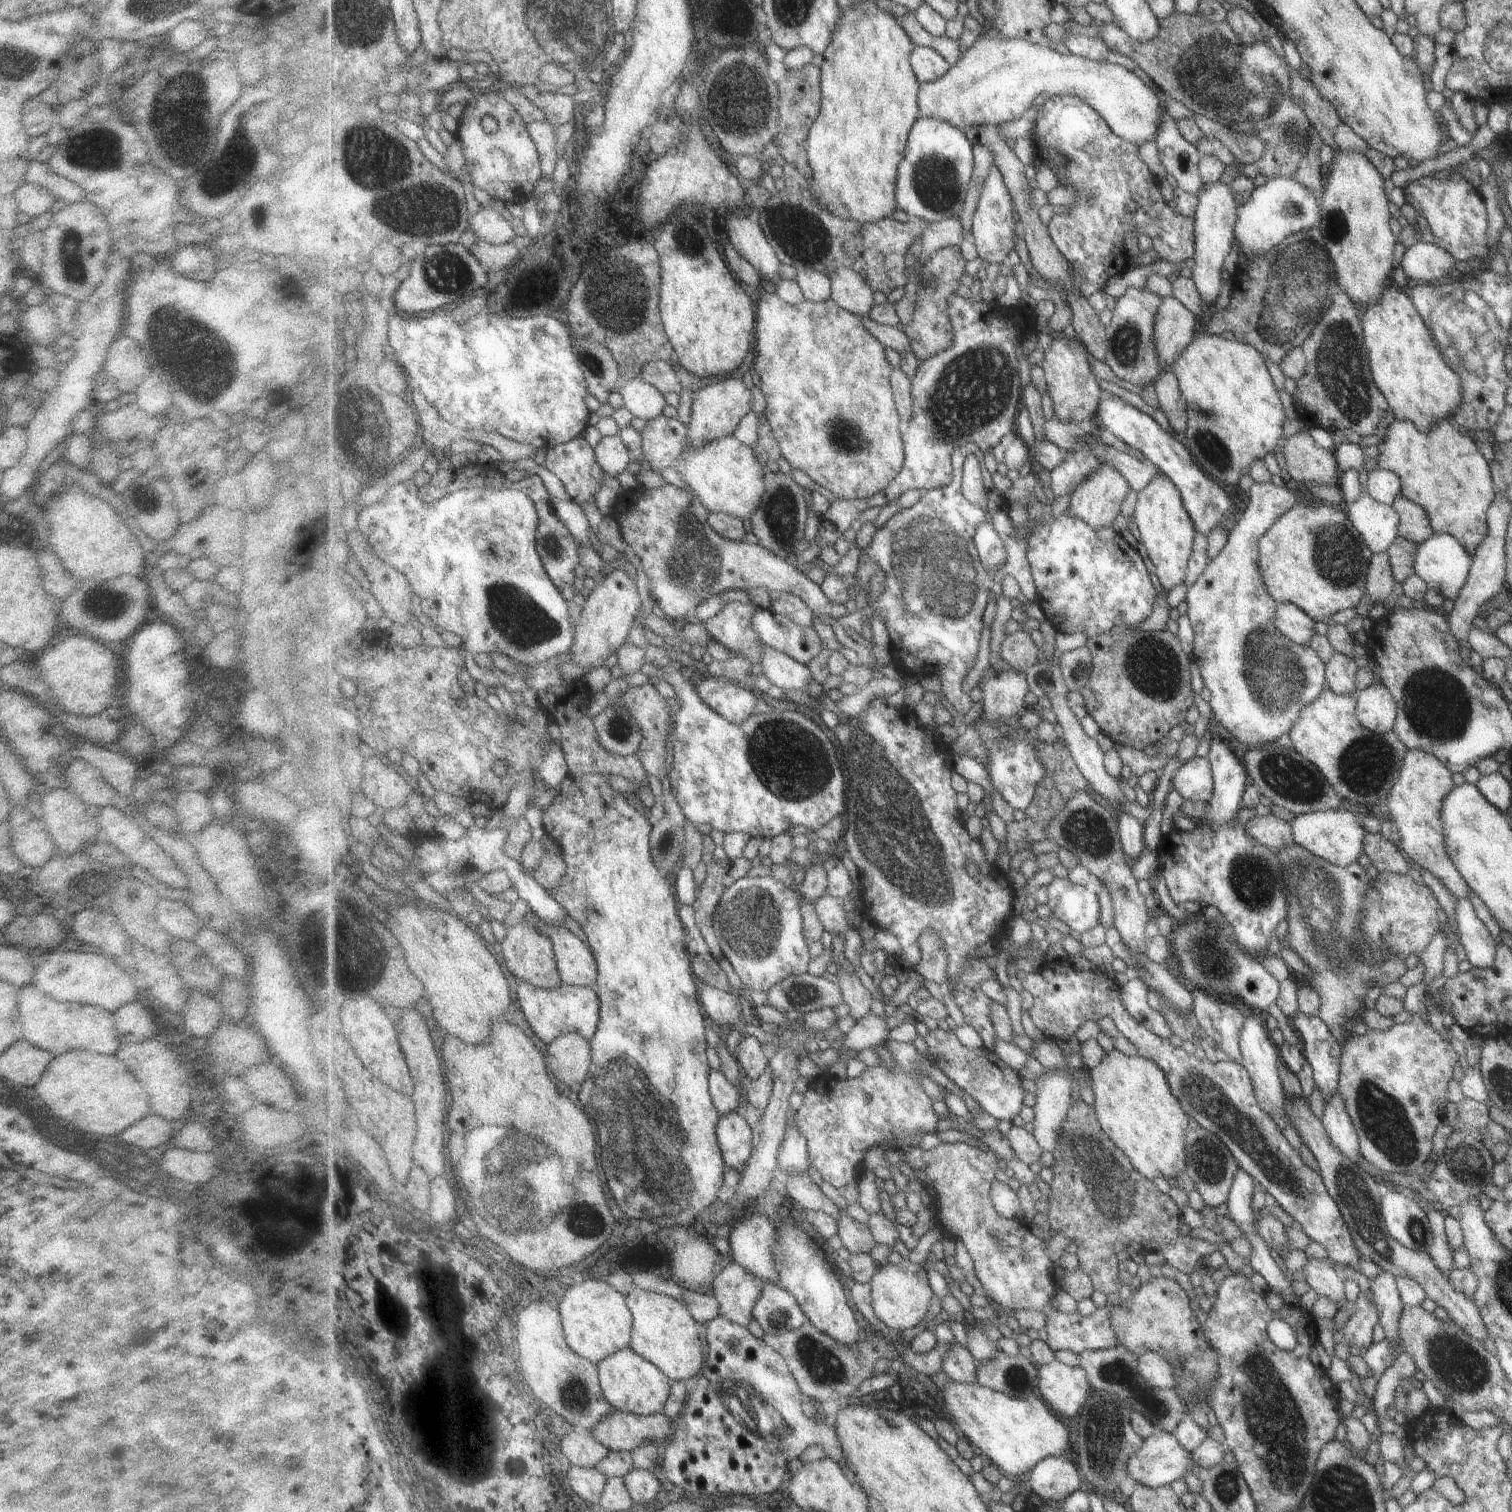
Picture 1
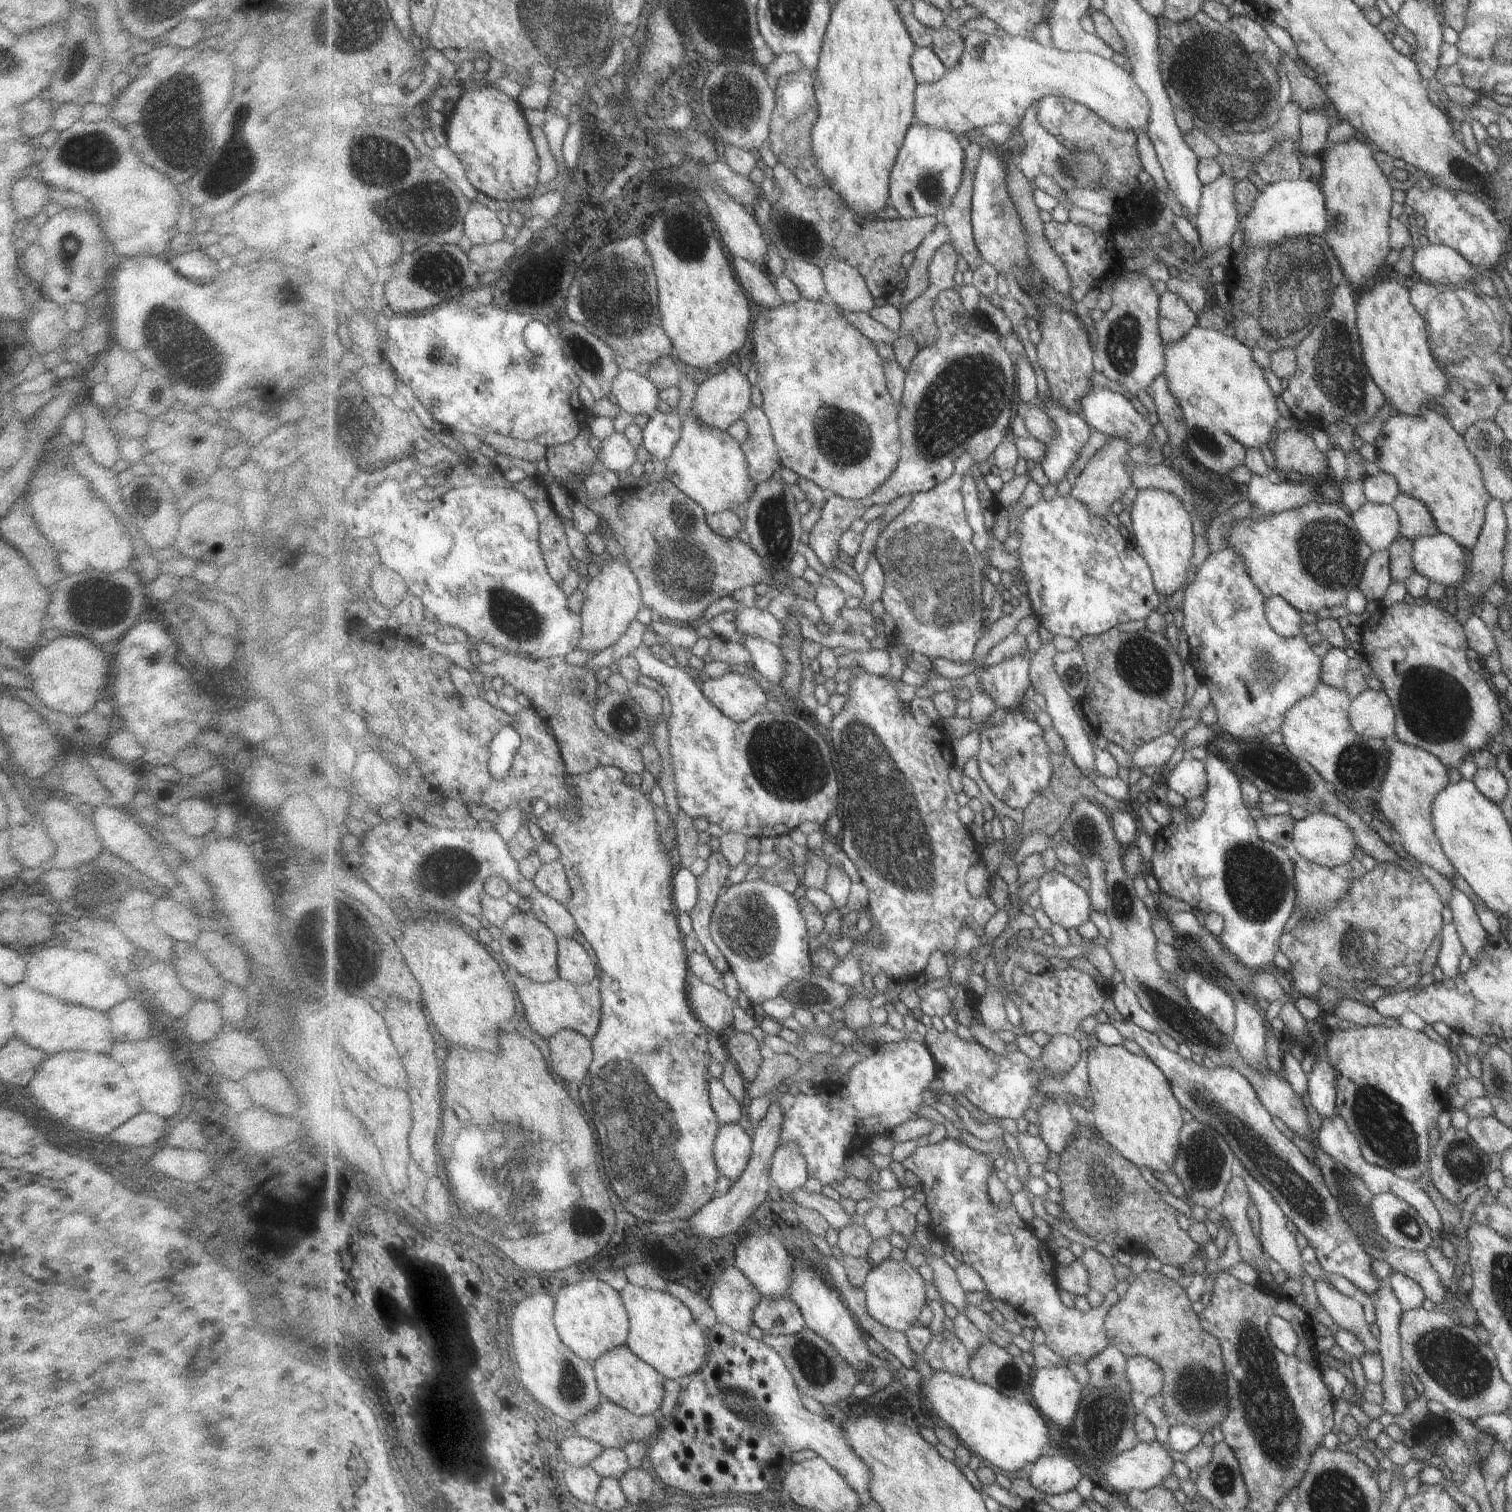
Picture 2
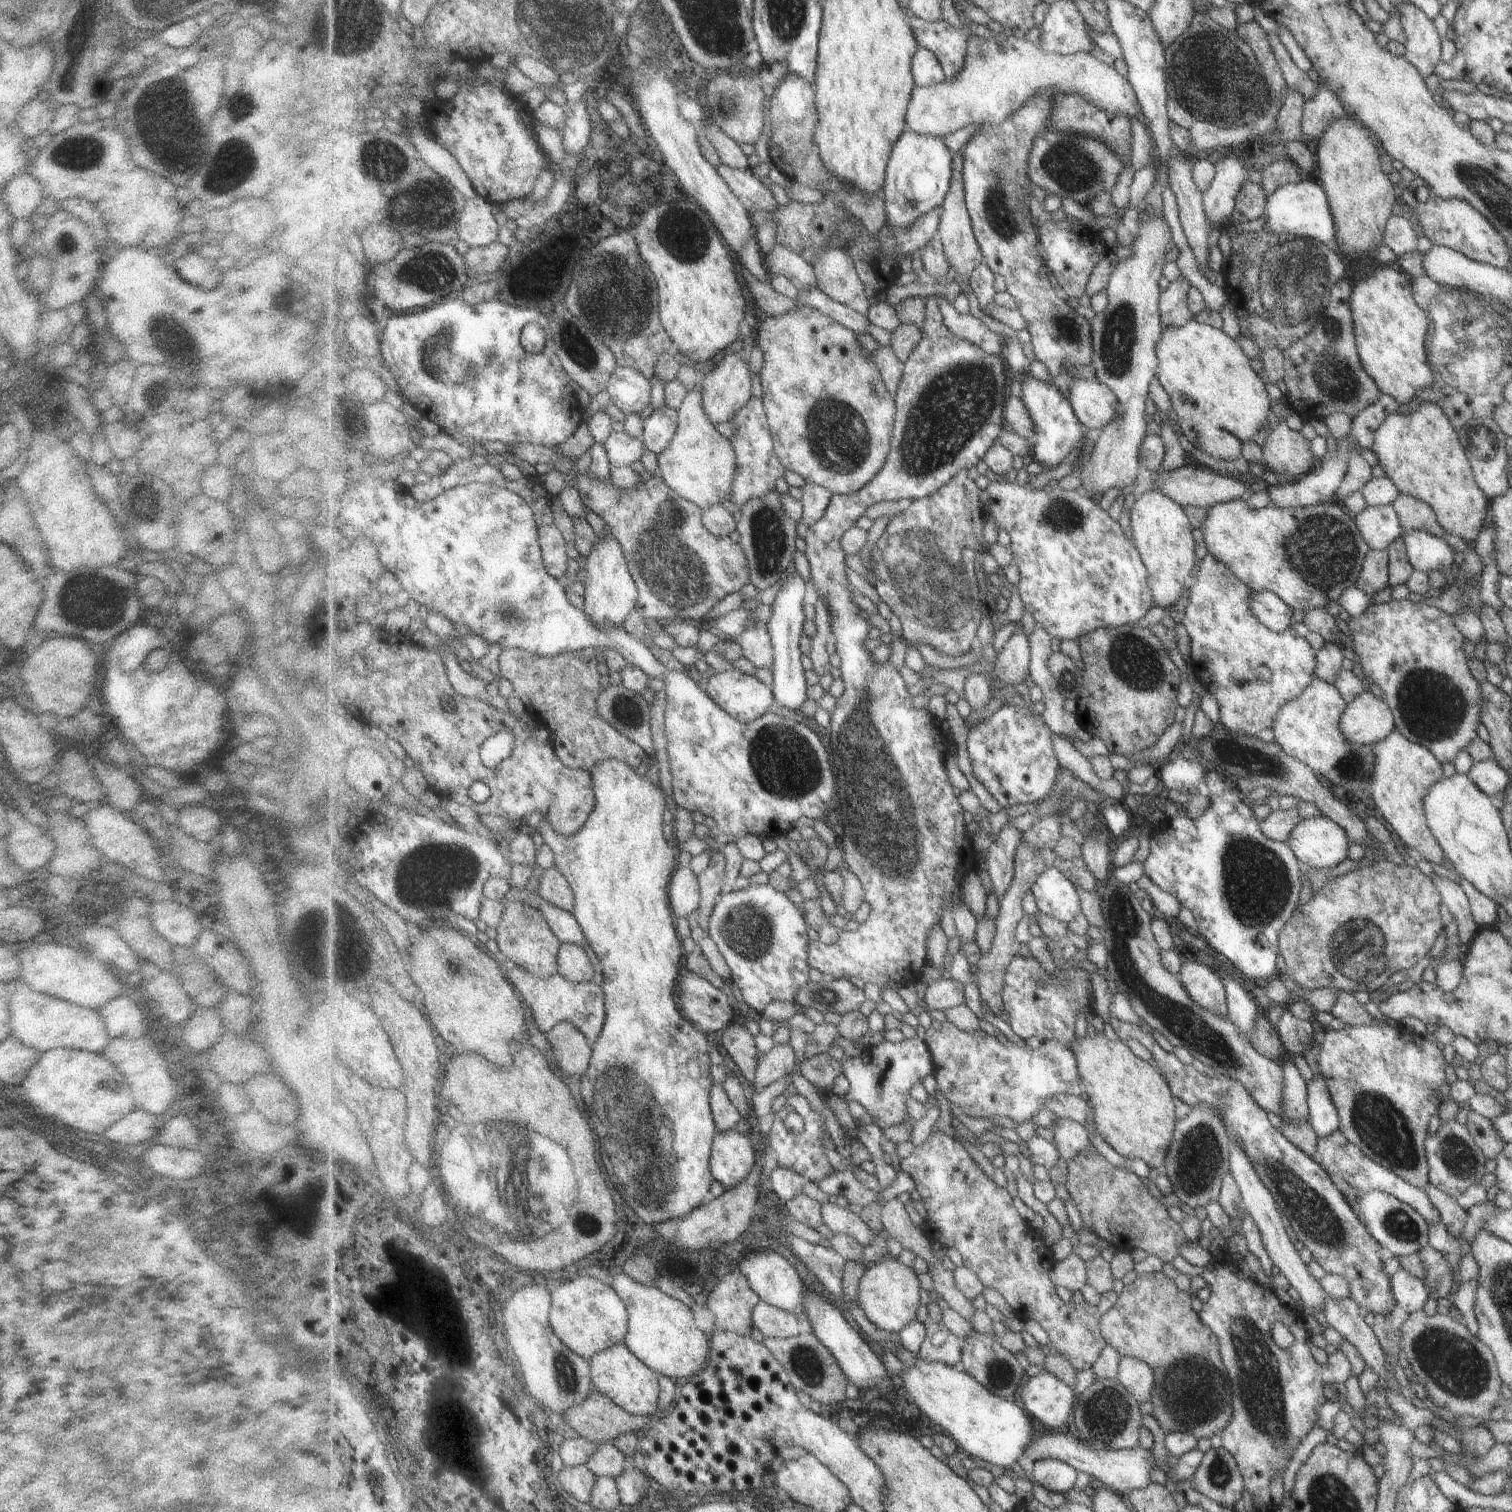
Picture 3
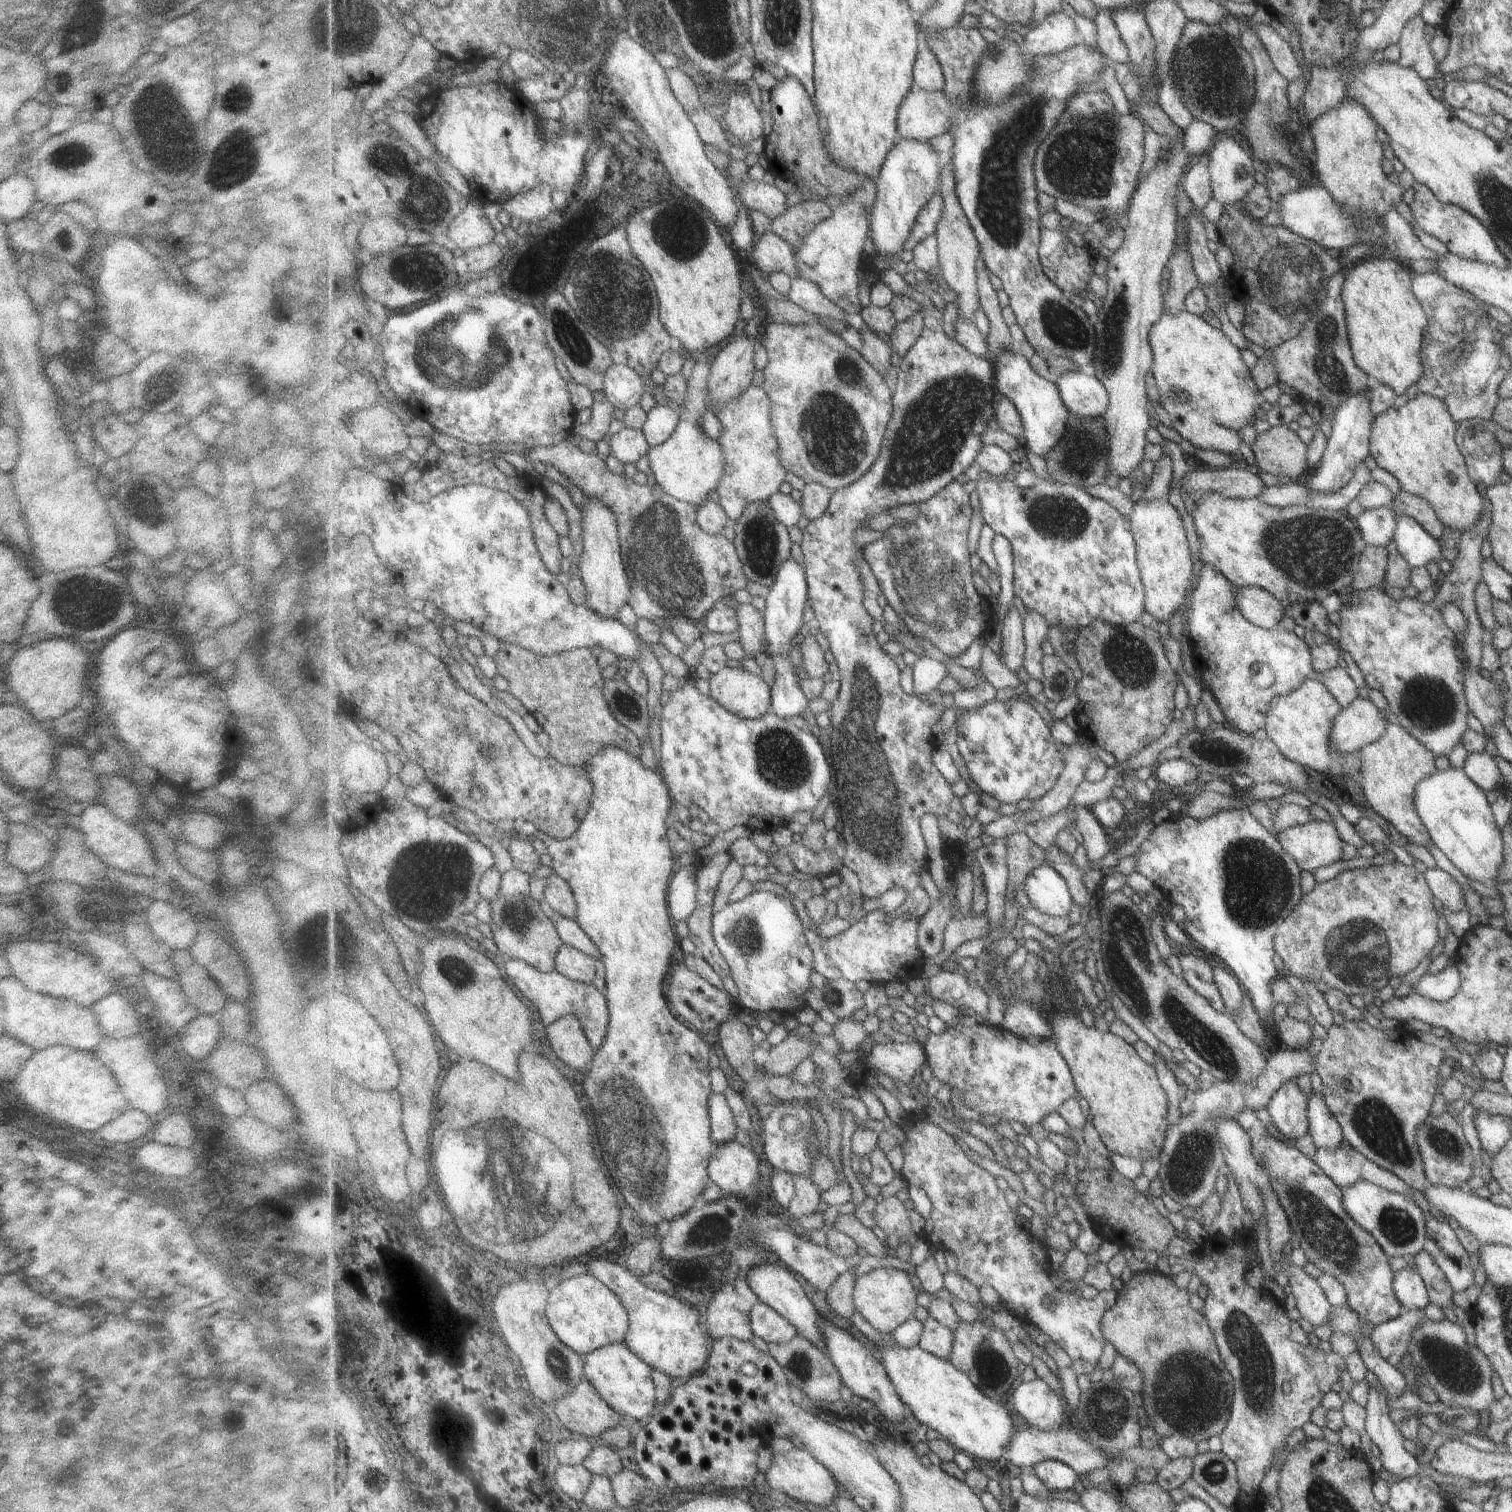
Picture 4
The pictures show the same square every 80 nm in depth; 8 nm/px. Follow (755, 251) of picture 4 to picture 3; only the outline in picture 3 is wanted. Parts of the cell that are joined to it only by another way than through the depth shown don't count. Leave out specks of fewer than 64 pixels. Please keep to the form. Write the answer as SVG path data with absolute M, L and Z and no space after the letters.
M775 242L769 253L760 255L763 256L771 277L784 275L797 286L797 289L801 288L801 290L803 288L807 290L818 284L811 263L799 254L795 254L793 250L789 250L787 246Z

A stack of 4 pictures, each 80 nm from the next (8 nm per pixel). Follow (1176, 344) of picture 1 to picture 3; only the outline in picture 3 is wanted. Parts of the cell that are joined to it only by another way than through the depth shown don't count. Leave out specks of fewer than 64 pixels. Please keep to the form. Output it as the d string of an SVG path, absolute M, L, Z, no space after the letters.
M1181 272L1181 276L1170 282L1169 288L1163 291L1160 302L1163 327L1171 324L1181 326L1196 318L1188 306L1187 296L1191 287L1191 280Z

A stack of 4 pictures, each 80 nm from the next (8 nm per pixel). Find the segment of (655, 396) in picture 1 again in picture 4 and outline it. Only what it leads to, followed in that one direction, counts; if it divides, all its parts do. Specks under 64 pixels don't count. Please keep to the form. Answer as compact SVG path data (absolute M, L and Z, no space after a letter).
M614 363L605 370L605 381L602 389L605 399L616 409L627 410L631 406L638 406L641 396L647 392L647 386L633 368Z

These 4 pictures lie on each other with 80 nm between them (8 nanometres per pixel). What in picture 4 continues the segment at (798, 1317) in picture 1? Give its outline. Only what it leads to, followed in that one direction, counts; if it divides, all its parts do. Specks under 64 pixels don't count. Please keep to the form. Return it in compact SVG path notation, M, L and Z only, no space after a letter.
M763 1302L751 1310L750 1318L754 1334L766 1344L783 1344L799 1335L787 1318Z

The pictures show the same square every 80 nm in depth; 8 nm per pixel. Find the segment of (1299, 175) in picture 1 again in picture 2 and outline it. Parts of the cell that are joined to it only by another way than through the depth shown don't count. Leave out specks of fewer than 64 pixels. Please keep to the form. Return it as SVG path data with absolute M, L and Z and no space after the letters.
M1330 101L1329 104L1321 106L1321 108L1309 108L1309 110L1302 111L1298 118L1300 135L1297 142L1301 154L1307 154L1307 156L1319 155L1325 144L1329 128L1332 128L1337 122L1339 122L1337 119L1337 110L1335 110L1335 106Z

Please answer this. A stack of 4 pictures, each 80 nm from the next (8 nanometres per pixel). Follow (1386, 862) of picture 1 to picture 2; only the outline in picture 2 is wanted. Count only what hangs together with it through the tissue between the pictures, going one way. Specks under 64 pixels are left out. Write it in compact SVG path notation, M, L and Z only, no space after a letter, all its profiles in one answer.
M1223 731L1207 745L1209 754L1216 754L1219 755L1219 758L1225 759L1227 766L1237 774L1237 777L1251 782L1260 792L1268 792L1275 798L1275 801L1285 800L1289 806L1299 806L1309 813L1325 812L1341 820L1351 830L1353 842L1365 855L1370 856L1376 863L1396 863L1398 856L1389 845L1381 840L1377 832L1370 825L1361 822L1357 813L1339 802L1330 785L1325 783L1311 766L1290 754L1282 744L1269 744L1265 739L1235 738Z

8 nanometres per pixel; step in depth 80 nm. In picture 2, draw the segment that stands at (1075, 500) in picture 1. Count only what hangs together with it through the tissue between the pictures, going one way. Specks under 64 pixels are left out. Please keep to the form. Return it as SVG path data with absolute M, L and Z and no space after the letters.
M1109 435L1109 442L1100 450L1097 450L1097 453L1085 465L1082 473L1071 480L1072 491L1070 494L1073 498L1077 498L1079 502L1085 502L1091 508L1091 514L1107 516L1112 512L1111 506L1122 500L1125 492L1132 488L1133 478L1131 478L1129 448L1133 445L1134 443L1127 438Z

